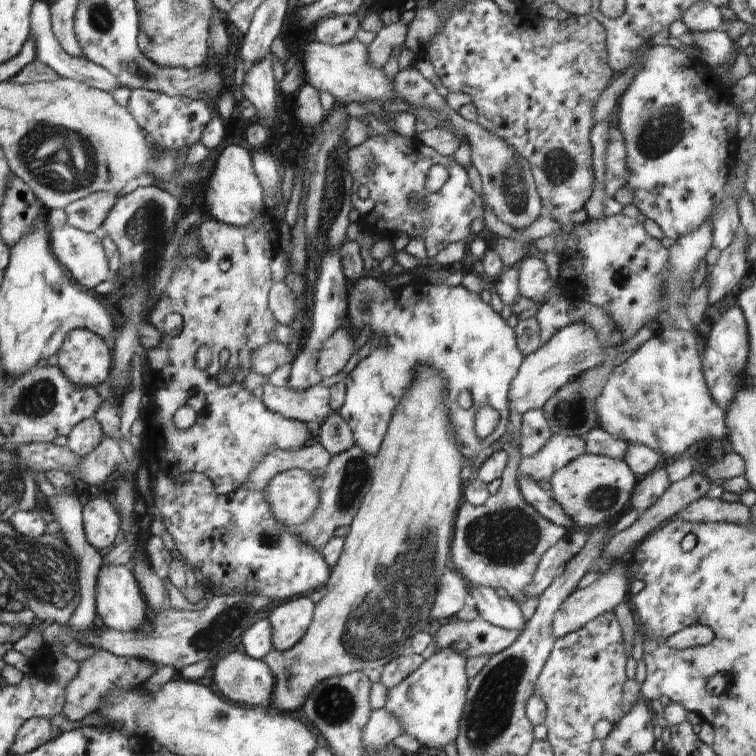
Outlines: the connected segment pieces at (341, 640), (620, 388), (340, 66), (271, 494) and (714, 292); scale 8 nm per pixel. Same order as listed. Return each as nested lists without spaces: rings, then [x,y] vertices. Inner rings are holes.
[[[418,366],[418,374],[412,380],[408,392],[397,402],[394,414],[387,426],[385,437],[381,441],[381,446],[375,456],[375,468],[373,470],[372,484],[369,491],[362,498],[360,508],[354,516],[350,527],[350,532],[345,537],[342,554],[338,558],[336,566],[330,572],[330,578],[326,582],[325,587],[327,594],[317,603],[314,608],[314,618],[312,624],[308,626],[306,634],[302,636],[302,640],[294,647],[289,648],[284,652],[270,650],[263,661],[274,674],[274,690],[272,690],[271,707],[285,713],[292,713],[298,708],[302,708],[308,695],[320,682],[327,678],[342,676],[354,671],[364,672],[364,670],[381,669],[389,660],[399,656],[408,656],[410,654],[411,640],[413,636],[422,630],[428,623],[431,622],[430,610],[436,598],[436,582],[440,578],[440,574],[444,574],[444,570],[448,569],[448,560],[452,560],[452,552],[450,546],[452,544],[452,534],[454,534],[454,520],[456,520],[456,512],[460,502],[463,502],[462,492],[465,482],[462,479],[462,452],[458,448],[456,442],[456,432],[450,424],[450,412],[446,406],[446,382],[444,378],[440,378],[440,372],[432,366]]]
[[[678,329],[659,331],[622,364],[612,366],[608,380],[600,396],[596,398],[599,426],[624,442],[648,446],[666,460],[670,457],[683,456],[692,444],[698,444],[699,441],[728,438],[726,415],[724,410],[714,402],[706,386],[696,339],[695,331]]]
[[[354,38],[340,45],[311,41],[298,54],[304,68],[304,82],[316,92],[329,92],[336,104],[347,105],[350,102],[390,102],[396,98],[394,82],[384,74],[382,68],[374,68],[368,60],[368,45]]]
[[[288,469],[276,474],[264,488],[272,514],[284,526],[292,527],[310,520],[320,504],[320,487],[309,471]]]
[[[739,231],[734,240],[721,251],[720,258],[709,267],[708,304],[722,300],[744,278],[746,262],[747,233]]]

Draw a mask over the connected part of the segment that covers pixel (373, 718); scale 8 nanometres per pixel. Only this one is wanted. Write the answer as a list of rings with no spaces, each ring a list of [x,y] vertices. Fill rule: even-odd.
[[[384,708],[373,710],[364,730],[362,730],[362,744],[370,748],[389,747],[392,740],[402,734],[404,728],[398,718]]]

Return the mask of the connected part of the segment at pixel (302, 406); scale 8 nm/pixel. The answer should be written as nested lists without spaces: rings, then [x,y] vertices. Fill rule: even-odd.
[[[266,383],[260,400],[270,412],[277,412],[287,419],[304,421],[313,428],[333,412],[330,408],[330,389],[319,383],[302,392]]]

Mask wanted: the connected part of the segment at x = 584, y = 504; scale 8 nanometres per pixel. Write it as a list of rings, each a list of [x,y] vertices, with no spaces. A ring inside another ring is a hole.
[[[586,452],[557,470],[550,478],[550,488],[552,497],[560,504],[560,508],[574,520],[575,528],[590,530],[627,511],[626,504],[631,499],[638,479],[624,459],[616,460]]]

